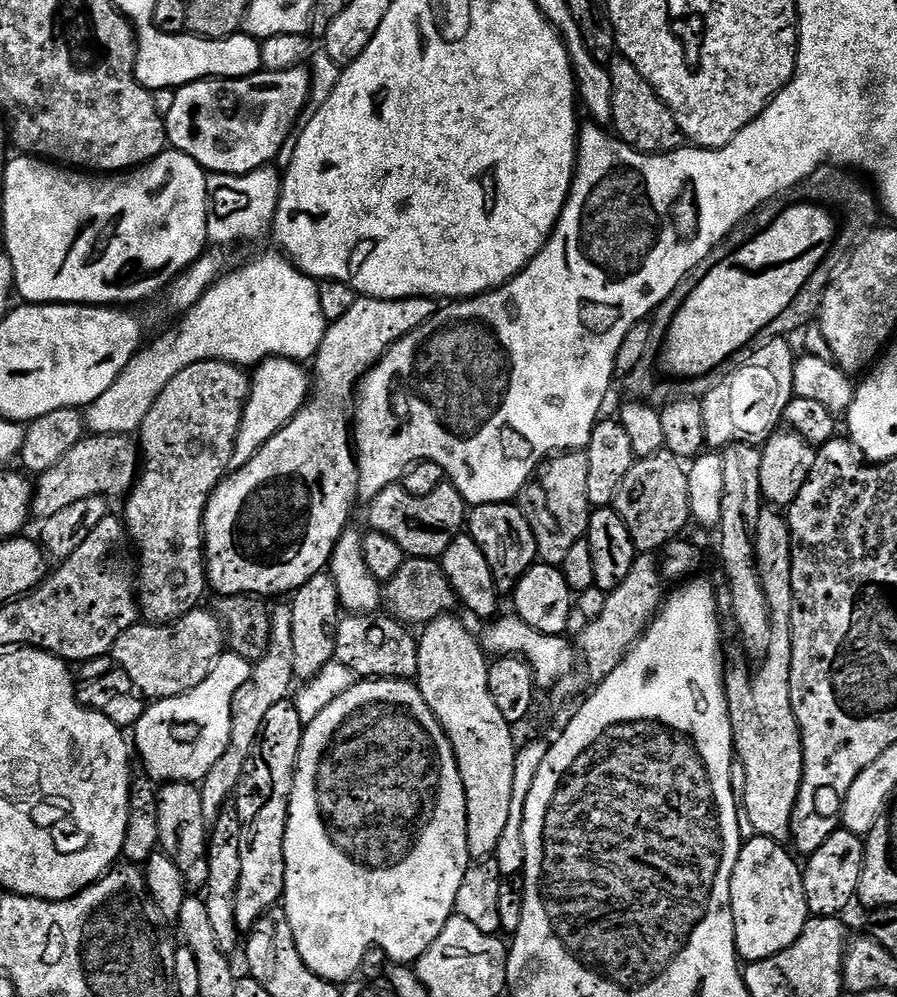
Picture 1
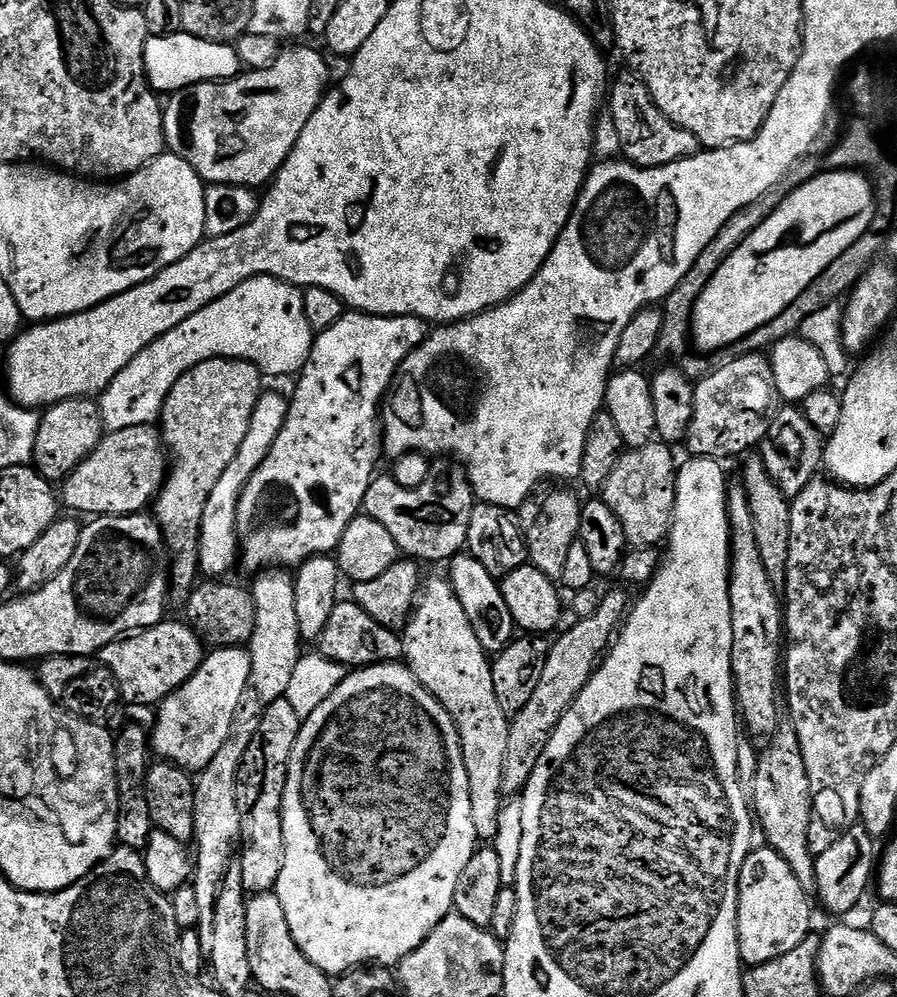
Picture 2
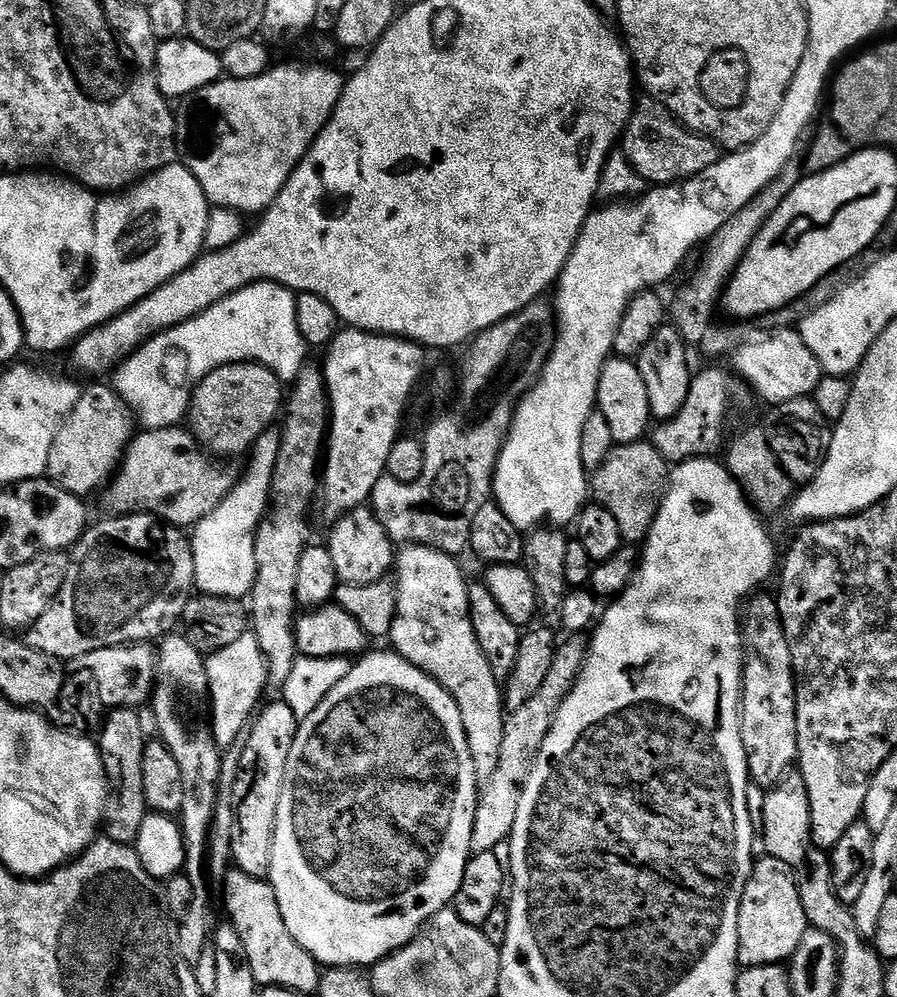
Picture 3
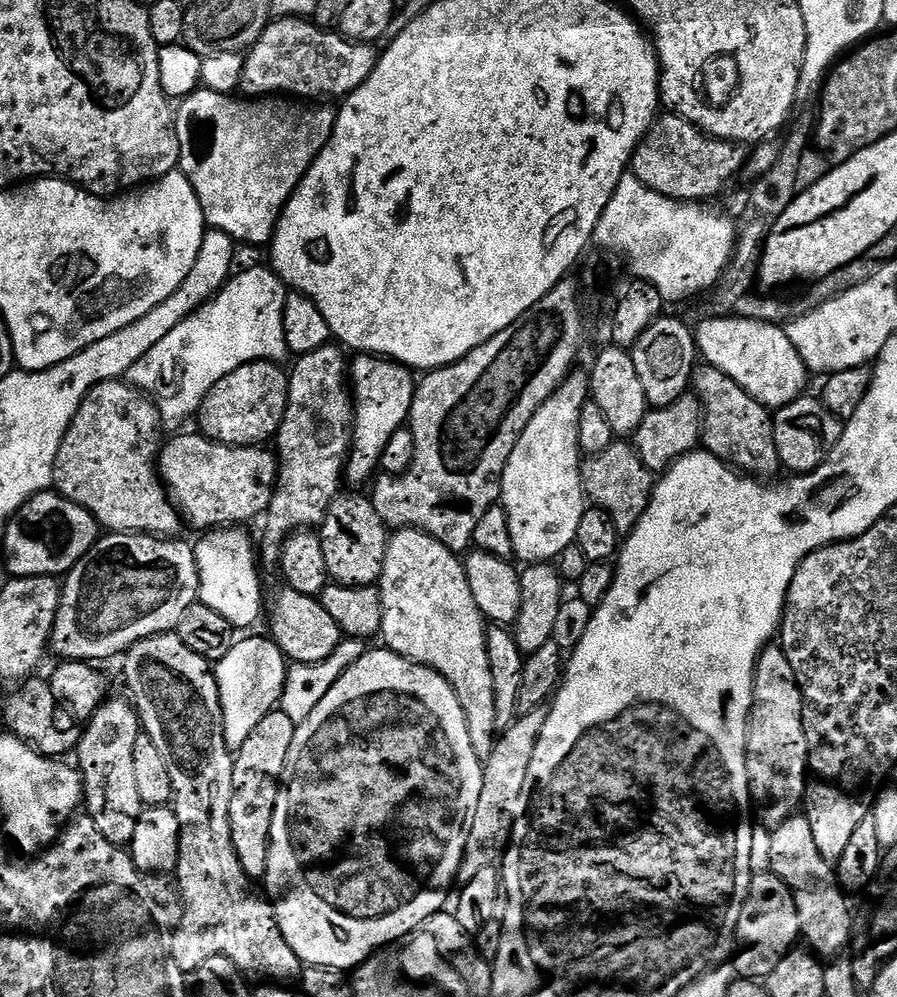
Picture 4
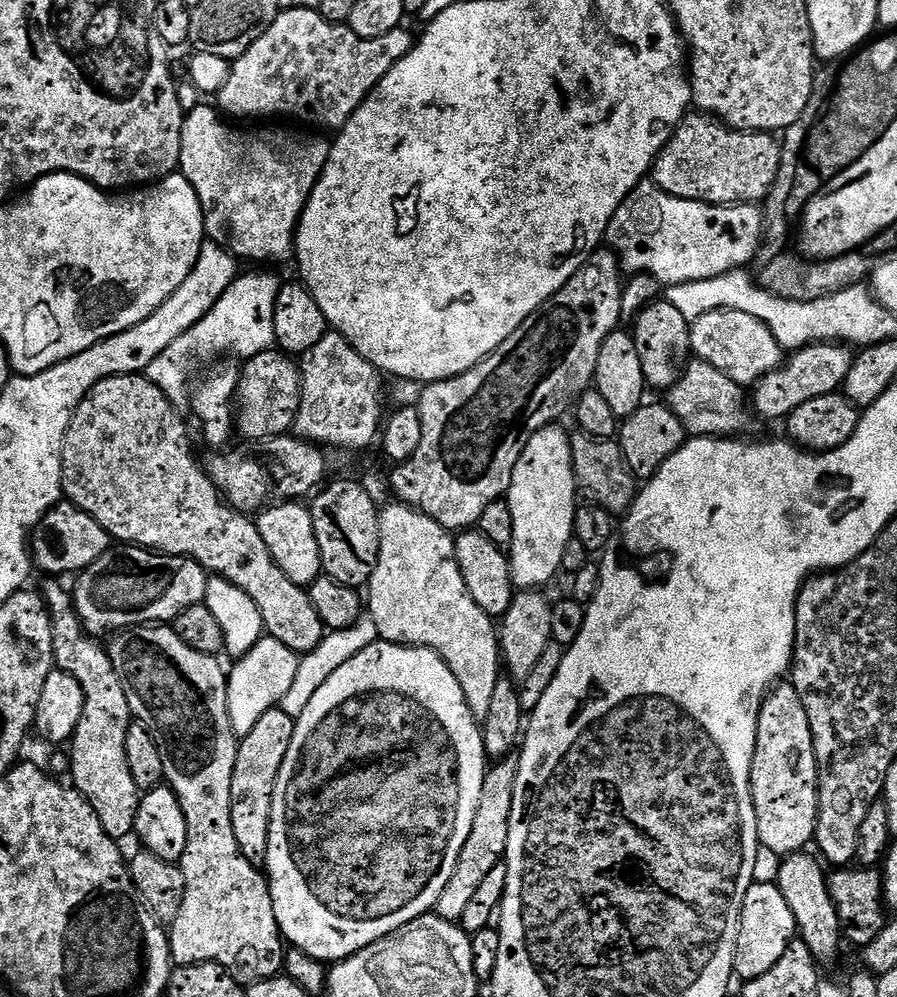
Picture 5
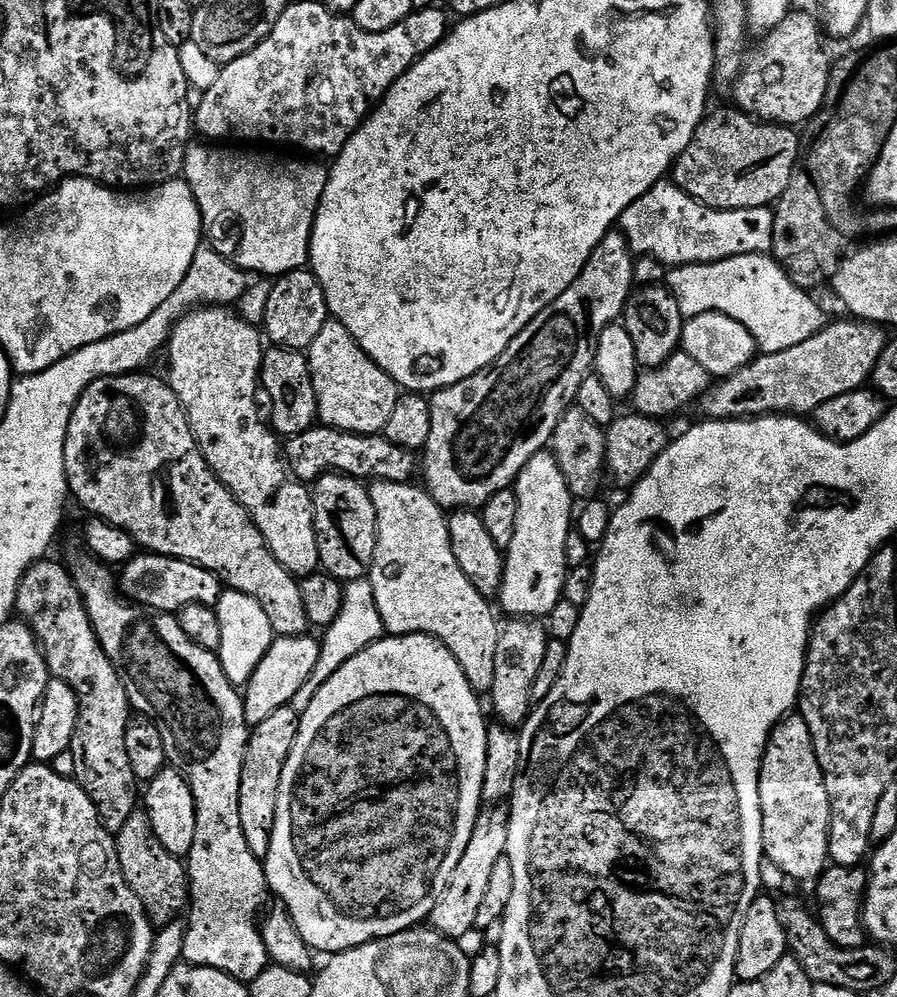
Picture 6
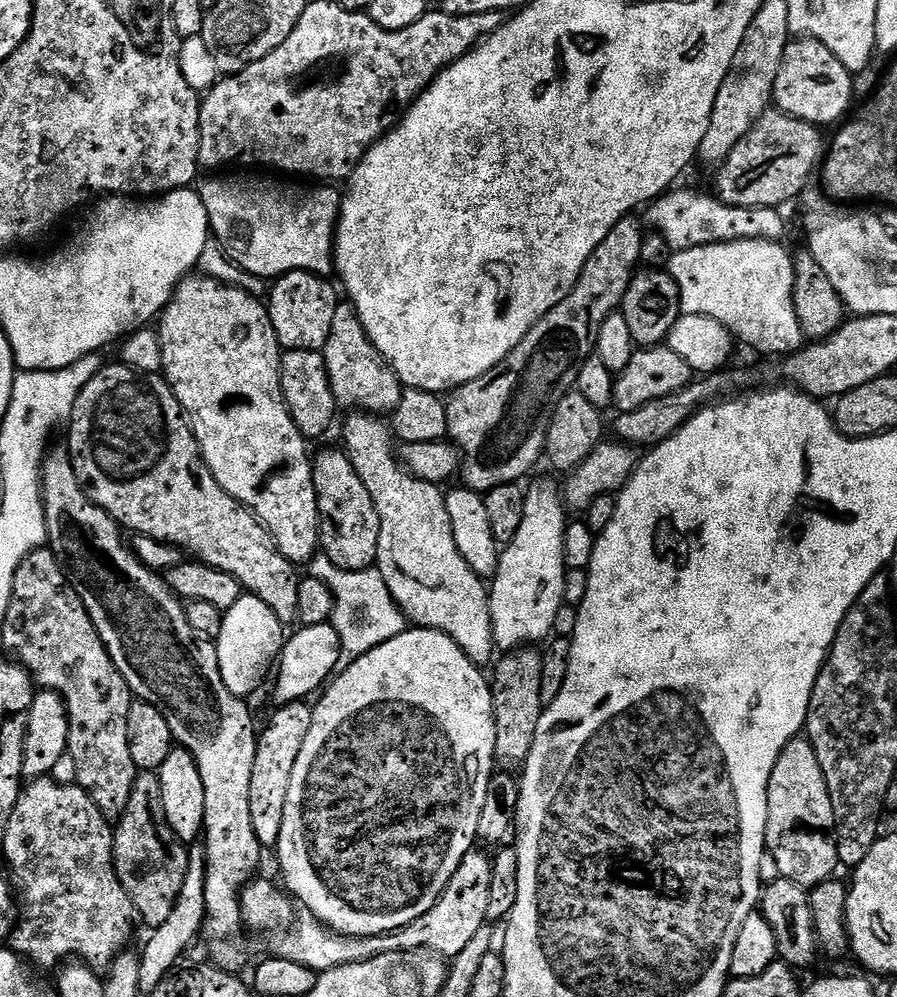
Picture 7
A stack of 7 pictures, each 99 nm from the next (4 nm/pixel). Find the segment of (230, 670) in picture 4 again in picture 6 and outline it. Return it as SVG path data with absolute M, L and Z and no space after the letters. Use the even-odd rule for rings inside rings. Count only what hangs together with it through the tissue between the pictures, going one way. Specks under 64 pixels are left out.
M277 636L272 641L270 650L264 655L262 662L258 662L258 670L254 670L242 692L249 725L266 722L266 718L270 718L274 710L289 707L294 694L298 694L298 690L302 690L304 683L312 677L314 666L318 666L320 653L320 640L314 636Z

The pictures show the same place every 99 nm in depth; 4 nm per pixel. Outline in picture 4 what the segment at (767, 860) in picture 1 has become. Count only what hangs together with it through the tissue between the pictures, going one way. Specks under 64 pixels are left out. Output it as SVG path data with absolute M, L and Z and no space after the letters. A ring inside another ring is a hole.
M771 870L757 871L750 882L736 927L735 975L742 980L763 981L800 939L798 906L794 906L792 891Z

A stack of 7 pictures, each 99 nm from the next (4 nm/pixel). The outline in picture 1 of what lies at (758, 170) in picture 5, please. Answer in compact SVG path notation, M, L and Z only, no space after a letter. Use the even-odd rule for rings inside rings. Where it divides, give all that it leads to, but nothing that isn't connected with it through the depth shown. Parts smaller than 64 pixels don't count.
M616 58L607 65L608 84L607 91L612 94L612 119L611 127L615 135L623 144L628 144L634 150L645 154L659 154L661 152L673 152L685 143L686 137L680 131L678 122L671 110L656 96L656 91L634 70L629 60Z

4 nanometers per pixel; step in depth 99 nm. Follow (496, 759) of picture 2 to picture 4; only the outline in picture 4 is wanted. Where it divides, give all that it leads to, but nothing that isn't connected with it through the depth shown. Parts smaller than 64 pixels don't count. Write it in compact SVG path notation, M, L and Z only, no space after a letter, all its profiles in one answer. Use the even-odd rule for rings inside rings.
M416 528L399 529L388 541L378 587L382 598L382 626L379 635L384 636L383 647L400 656L407 656L416 664L425 664L446 678L462 706L462 714L466 716L466 730L470 730L474 754L478 754L482 762L488 760L498 735L494 710L494 676L490 674L490 658L486 654L489 625L478 610L478 602L474 602L470 594L470 582L466 582L461 557L430 534L419 532Z

